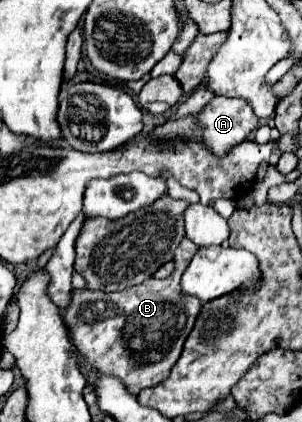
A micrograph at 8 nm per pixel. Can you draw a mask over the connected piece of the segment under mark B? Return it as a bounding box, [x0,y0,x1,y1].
[63,239,201,395]

